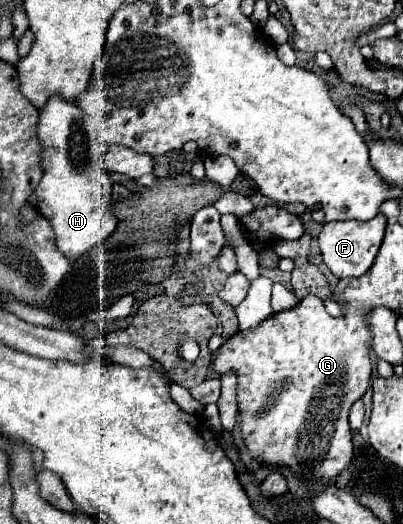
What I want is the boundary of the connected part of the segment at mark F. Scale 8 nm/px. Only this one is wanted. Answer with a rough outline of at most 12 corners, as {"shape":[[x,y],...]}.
{"shape":[[385,216],[329,222],[323,262],[337,278],[363,276],[383,242]]}

